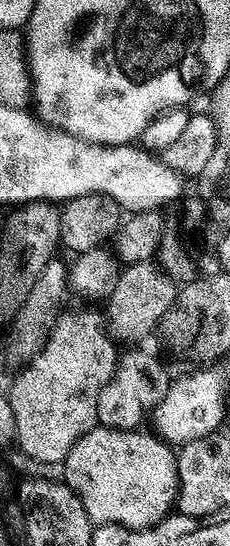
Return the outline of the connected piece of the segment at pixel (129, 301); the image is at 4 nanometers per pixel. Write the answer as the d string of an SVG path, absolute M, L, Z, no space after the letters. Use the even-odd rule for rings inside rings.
M145 260L135 264L127 264L122 269L116 282L116 290L108 297L110 304L106 308L106 316L110 319L108 331L115 341L142 340L154 327L165 321L168 310L176 302L179 285L157 263Z

